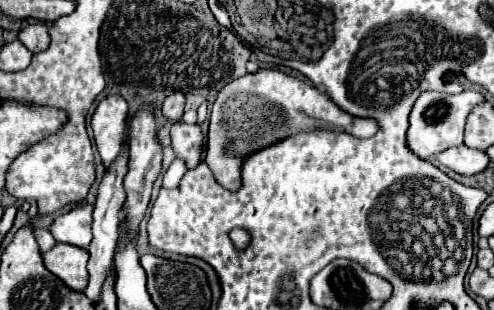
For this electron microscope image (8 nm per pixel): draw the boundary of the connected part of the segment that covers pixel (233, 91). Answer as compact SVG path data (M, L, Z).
M260 68L258 72L246 74L220 90L210 114L210 132L204 160L224 188L238 190L240 166L244 156L276 140L282 140L288 134L296 134L300 130L314 130L320 126L348 132L358 138L370 138L380 128L374 118L358 118L344 112L330 100L328 94L322 94L310 82L304 82L274 68Z

